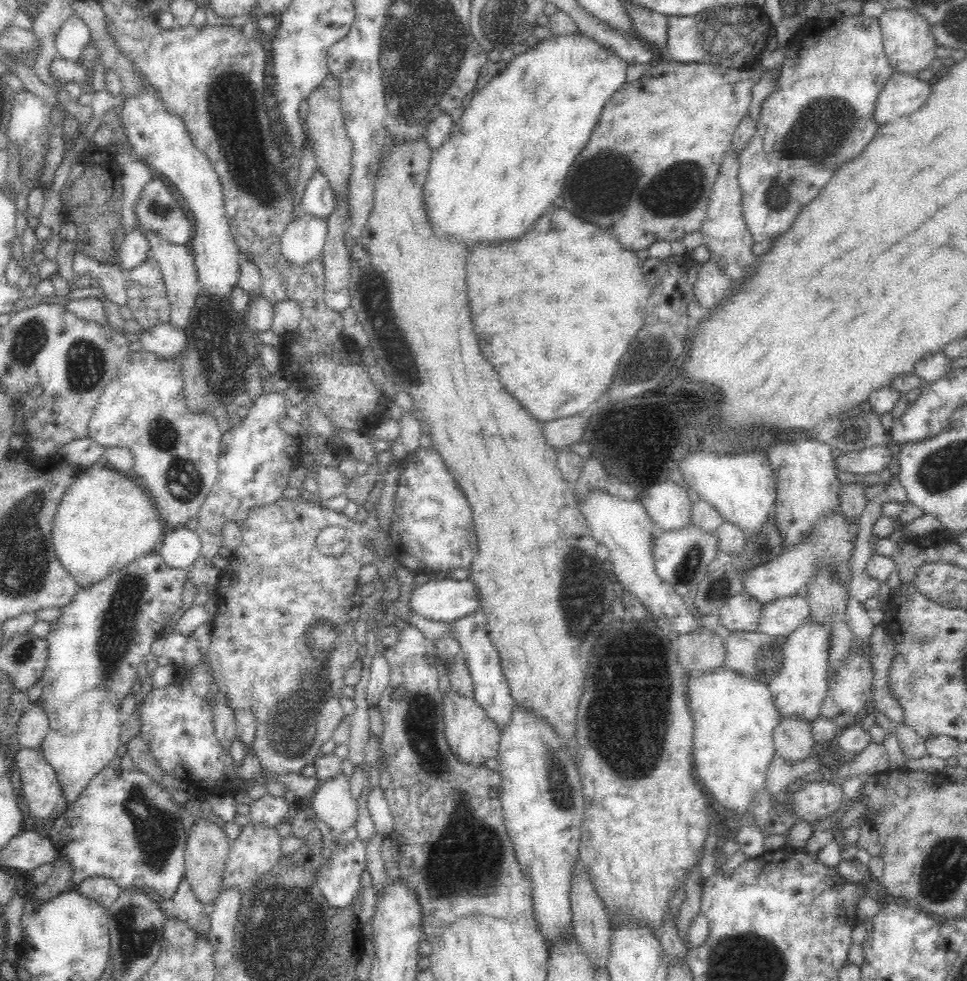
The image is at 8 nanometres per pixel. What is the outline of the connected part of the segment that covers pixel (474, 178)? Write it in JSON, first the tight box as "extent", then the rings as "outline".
{"extent":[424,30,629,246],"outline":[[[574,30],[570,34],[550,34],[548,38],[538,41],[534,46],[525,46],[516,50],[514,57],[507,62],[504,70],[496,73],[482,89],[475,90],[475,93],[470,95],[463,106],[463,114],[453,123],[447,139],[442,143],[442,146],[433,151],[429,166],[430,178],[424,186],[424,194],[426,209],[429,210],[430,219],[434,225],[442,231],[442,234],[454,235],[455,238],[464,240],[469,246],[472,242],[480,242],[480,240],[492,242],[492,240],[506,240],[506,238],[522,236],[526,232],[526,228],[540,214],[544,214],[552,202],[562,194],[568,170],[584,146],[588,144],[591,134],[600,122],[606,102],[627,83],[629,65],[618,56],[612,47],[606,46],[578,30]]]}

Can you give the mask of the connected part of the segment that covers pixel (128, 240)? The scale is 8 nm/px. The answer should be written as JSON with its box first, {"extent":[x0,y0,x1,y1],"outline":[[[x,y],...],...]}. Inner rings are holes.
{"extent":[117,227,151,273],"outline":[[[136,227],[131,228],[118,238],[117,249],[120,251],[118,265],[125,273],[143,264],[151,255],[149,239]]]}

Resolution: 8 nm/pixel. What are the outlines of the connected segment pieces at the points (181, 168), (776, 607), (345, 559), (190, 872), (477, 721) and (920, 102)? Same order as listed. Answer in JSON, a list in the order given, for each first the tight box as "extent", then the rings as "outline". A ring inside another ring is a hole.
[{"extent":[119,68,241,300],"outline":[[[133,68],[138,78],[138,94],[124,97],[119,108],[123,132],[127,136],[128,151],[148,165],[157,175],[164,174],[182,194],[185,206],[194,213],[196,232],[190,240],[190,252],[195,261],[198,283],[210,299],[231,300],[241,274],[241,253],[235,236],[231,234],[226,214],[222,183],[206,153],[194,144],[184,121],[170,113],[160,91],[152,86],[148,76]]]},{"extent":[757,593,809,638],"outline":[[[804,593],[775,598],[762,605],[757,631],[772,638],[786,636],[808,615],[809,606]]]},{"extent":[207,495,391,774],"outline":[[[282,495],[271,503],[262,503],[249,508],[246,514],[246,520],[242,522],[241,533],[242,542],[240,546],[232,552],[229,564],[223,567],[223,572],[219,574],[217,586],[215,590],[214,601],[217,606],[214,618],[210,620],[211,635],[207,653],[212,663],[212,681],[218,685],[220,691],[228,689],[230,693],[230,707],[237,711],[238,709],[251,711],[255,716],[256,730],[255,738],[252,744],[253,753],[260,760],[260,764],[264,769],[272,770],[275,774],[292,774],[300,773],[302,768],[312,765],[316,755],[319,754],[323,744],[329,741],[333,736],[334,728],[338,726],[340,720],[345,715],[341,705],[342,688],[344,688],[344,672],[351,668],[352,662],[357,659],[357,649],[359,643],[355,636],[355,621],[348,616],[351,607],[354,604],[354,594],[359,583],[359,572],[364,568],[376,567],[380,561],[384,560],[391,552],[391,548],[380,548],[381,553],[376,555],[376,552],[370,548],[368,542],[364,542],[368,536],[378,538],[382,544],[386,544],[386,536],[382,534],[374,534],[372,526],[376,526],[376,520],[372,518],[370,524],[360,524],[355,518],[348,518],[343,512],[326,508],[320,500],[304,500],[304,498],[285,498]],[[328,526],[340,526],[347,530],[348,546],[346,550],[337,557],[326,556],[322,554],[316,546],[318,533],[323,528]],[[320,640],[334,640],[334,644],[328,648],[328,652],[320,652]]]},{"extent":[185,819,229,914],"outline":[[[198,819],[190,828],[186,848],[185,879],[192,887],[197,901],[203,906],[207,914],[212,908],[224,886],[224,870],[229,858],[229,839],[221,829],[219,823]]]},{"extent":[443,687,501,765],"outline":[[[454,687],[448,688],[448,692],[444,692],[443,708],[448,745],[461,760],[486,765],[489,759],[496,759],[501,730],[474,695],[462,694]]]},{"extent":[874,71,932,125],"outline":[[[893,71],[886,86],[882,88],[874,115],[883,125],[920,110],[932,94],[928,81],[918,79],[916,75]]]}]

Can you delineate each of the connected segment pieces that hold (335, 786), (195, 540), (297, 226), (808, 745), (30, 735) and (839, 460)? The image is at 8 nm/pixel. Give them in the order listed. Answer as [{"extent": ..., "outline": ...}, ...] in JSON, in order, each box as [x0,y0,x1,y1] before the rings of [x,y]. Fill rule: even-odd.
[{"extent":[310,774,358,832],"outline":[[[336,774],[328,780],[318,781],[318,786],[314,788],[310,799],[310,806],[320,820],[330,825],[330,828],[344,832],[354,826],[358,816],[357,801],[352,799],[350,794],[350,778],[344,774]]]},{"extent":[159,526,200,568],"outline":[[[174,526],[162,532],[162,546],[159,553],[168,565],[174,568],[190,568],[200,557],[199,534],[188,526]]]},{"extent":[281,213,328,266],"outline":[[[302,213],[287,224],[281,239],[283,256],[302,266],[320,258],[328,235],[328,217]]]},{"extent":[772,715,819,762],"outline":[[[780,715],[772,732],[775,753],[789,762],[798,762],[819,752],[812,734],[813,722],[802,715]]]},{"extent":[16,701,49,748],"outline":[[[30,701],[22,712],[16,734],[20,748],[38,748],[49,732],[47,711],[38,702]]]},{"extent":[833,445,890,475],"outline":[[[870,445],[860,450],[844,451],[844,454],[833,458],[833,461],[838,471],[861,475],[881,472],[890,464],[885,445]]]}]

